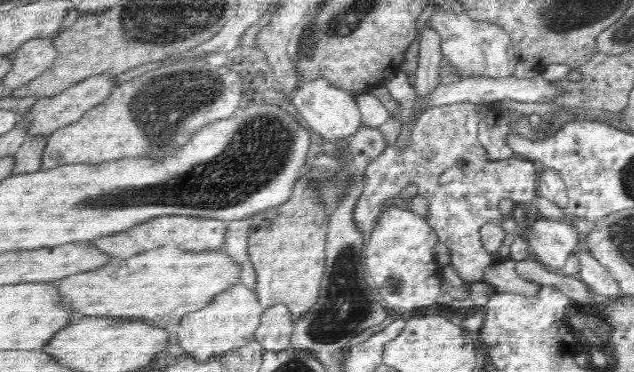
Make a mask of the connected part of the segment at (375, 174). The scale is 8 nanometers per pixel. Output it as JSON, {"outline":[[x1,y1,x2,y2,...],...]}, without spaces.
{"outline":[[473,103,429,107,418,118,405,150,389,146,366,166,366,185,352,214,355,226,365,234,365,238,371,234,365,230,373,230,383,212,381,206,390,203,403,188,417,186,417,194,429,203,429,210,424,216,428,225,449,248,450,263,457,274,469,284,481,281,487,266,496,261,483,247,479,234,481,226,496,222,506,225,508,230,512,229,510,218,497,207,502,198,510,198,519,204,535,200,533,215,575,226,574,218,566,208,559,208,546,198,535,195,537,168,533,161,515,156,503,160,488,158,485,147,478,140,478,125,485,114,487,111,479,111,479,105]]}

